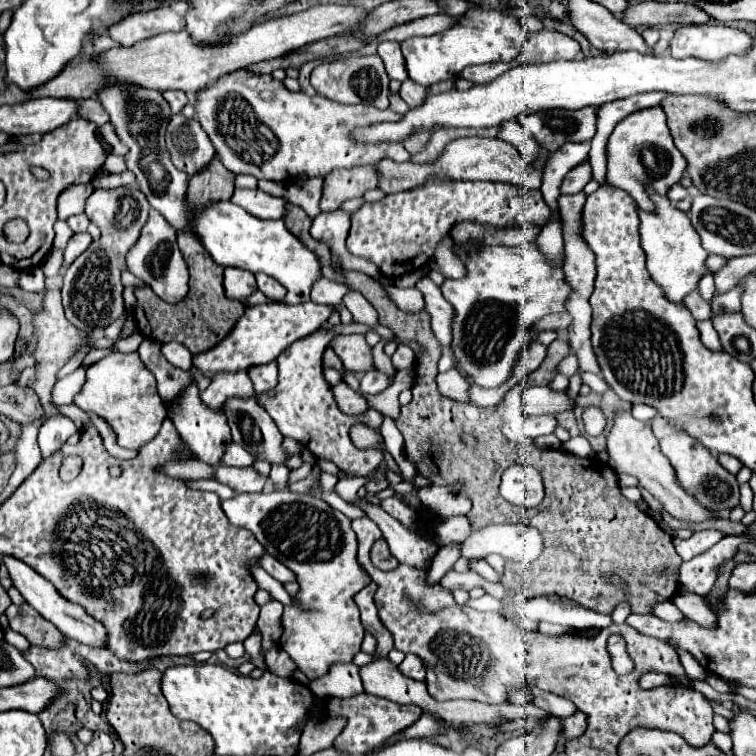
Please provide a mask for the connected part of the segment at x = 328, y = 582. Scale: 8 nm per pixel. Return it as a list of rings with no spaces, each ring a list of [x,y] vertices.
[[[289,490],[237,494],[229,500],[223,500],[223,512],[233,526],[253,532],[261,546],[265,546],[269,554],[273,554],[289,570],[293,570],[297,578],[299,594],[293,596],[293,604],[285,606],[283,610],[283,634],[279,638],[279,646],[291,656],[295,666],[313,680],[327,674],[327,670],[337,662],[351,662],[353,656],[361,650],[361,642],[365,636],[365,628],[361,626],[359,608],[355,606],[353,596],[371,582],[371,578],[365,576],[365,572],[357,564],[357,536],[351,530],[351,520],[345,514],[333,510],[321,498],[291,494]]]

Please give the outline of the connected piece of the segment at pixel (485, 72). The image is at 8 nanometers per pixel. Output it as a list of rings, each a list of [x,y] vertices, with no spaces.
[[[479,64],[479,66],[467,66],[467,70],[463,70],[463,74],[459,74],[461,78],[473,82],[473,84],[487,84],[487,82],[493,82],[499,74],[511,70],[511,66],[517,66],[517,64]]]

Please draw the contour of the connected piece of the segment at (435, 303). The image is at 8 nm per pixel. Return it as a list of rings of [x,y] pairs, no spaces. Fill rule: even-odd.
[[[423,278],[417,282],[417,288],[425,296],[425,308],[431,314],[431,328],[441,342],[443,348],[451,350],[451,320],[455,318],[453,306],[443,298],[441,290],[431,282],[431,278]]]

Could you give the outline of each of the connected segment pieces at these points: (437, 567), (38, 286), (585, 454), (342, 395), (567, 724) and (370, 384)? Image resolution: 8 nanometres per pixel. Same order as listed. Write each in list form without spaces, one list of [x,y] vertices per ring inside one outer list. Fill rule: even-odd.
[[[453,542],[453,544],[447,544],[447,546],[439,548],[432,561],[432,567],[428,571],[427,584],[429,586],[435,586],[452,569],[455,562],[459,560],[459,556],[461,556],[459,552],[461,552],[461,544],[459,542]]]
[[[41,268],[19,272],[19,288],[25,292],[41,292],[45,290],[45,276]]]
[[[585,436],[569,438],[569,440],[563,444],[563,448],[565,448],[569,454],[577,456],[577,458],[589,458],[589,456],[593,456],[591,444],[587,442],[587,438],[585,438]]]
[[[345,382],[333,386],[333,390],[335,390],[335,400],[345,414],[355,416],[355,414],[363,414],[369,410],[369,402],[361,394],[351,390]]]
[[[577,712],[571,718],[565,718],[561,724],[563,724],[561,726],[561,734],[567,740],[573,740],[573,738],[579,738],[585,732],[585,728],[587,728],[587,716],[583,712]]]
[[[373,368],[373,370],[369,370],[369,372],[365,372],[365,374],[361,376],[359,392],[361,392],[361,394],[379,394],[379,392],[383,392],[387,386],[389,386],[387,374],[383,374],[381,370]]]

